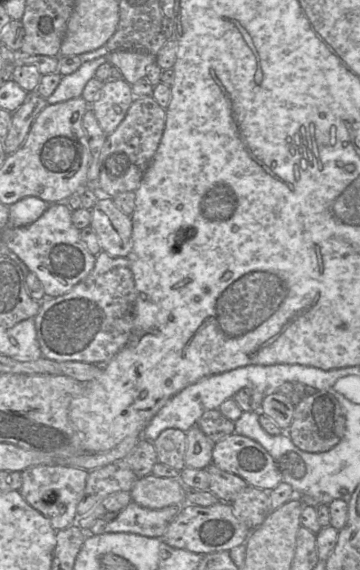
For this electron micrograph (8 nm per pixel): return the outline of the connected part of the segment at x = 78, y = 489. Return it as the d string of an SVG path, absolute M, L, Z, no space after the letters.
M35 465L21 472L22 486L19 491L29 505L50 521L54 530L62 530L76 524L77 506L83 497L88 473L72 467Z

